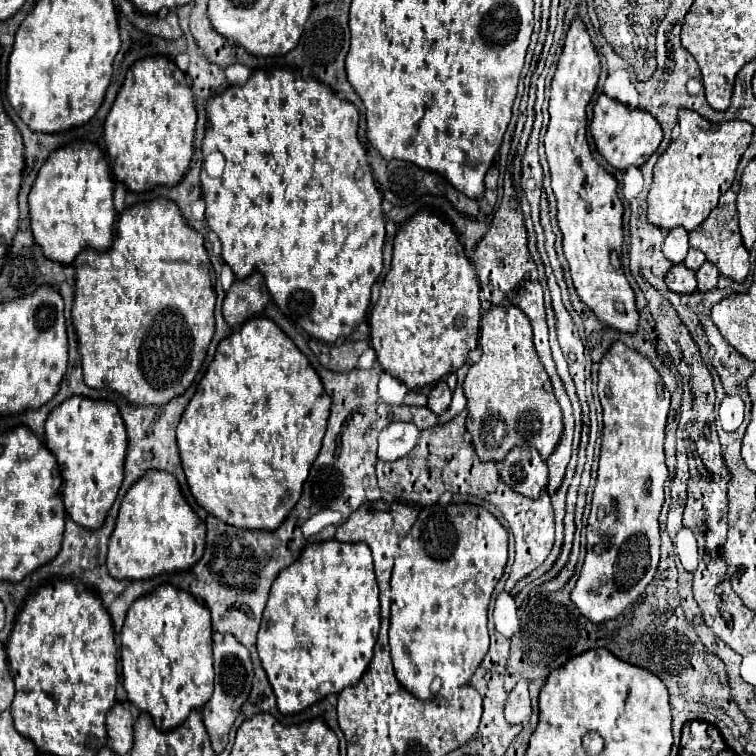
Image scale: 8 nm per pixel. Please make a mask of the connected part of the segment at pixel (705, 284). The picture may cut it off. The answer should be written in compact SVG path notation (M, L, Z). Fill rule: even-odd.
M704 262L704 264L698 268L696 274L698 274L698 290L700 290L700 292L708 292L708 290L716 288L720 272L718 272L718 268L716 268L712 262Z

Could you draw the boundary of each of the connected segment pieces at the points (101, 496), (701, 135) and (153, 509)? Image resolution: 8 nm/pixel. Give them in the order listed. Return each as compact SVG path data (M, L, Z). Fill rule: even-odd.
M72 396L50 414L50 418L46 422L46 448L56 456L56 462L60 466L60 474L64 480L64 484L60 488L60 496L62 496L66 514L78 526L88 528L88 530L98 530L104 526L106 516L118 496L122 480L124 480L126 446L128 446L128 438L126 438L124 420L112 402Z
M680 110L678 124L678 136L654 166L648 192L648 222L666 230L684 226L690 232L708 218L718 198L732 186L736 166L752 142L754 126L744 120L714 124L692 110Z
M148 472L122 502L108 544L108 572L118 580L150 580L160 574L188 572L204 554L206 528L188 506L178 480L168 472Z

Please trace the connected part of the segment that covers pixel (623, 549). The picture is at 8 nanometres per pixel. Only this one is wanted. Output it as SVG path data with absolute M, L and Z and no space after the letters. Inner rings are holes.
M614 342L600 360L598 396L604 410L600 464L586 528L586 558L576 588L572 590L572 602L594 624L616 618L616 614L630 608L630 604L640 598L640 594L656 574L660 560L658 516L664 506L664 482L668 478L668 470L664 464L664 426L670 408L670 394L656 368L644 354L628 348L622 342Z

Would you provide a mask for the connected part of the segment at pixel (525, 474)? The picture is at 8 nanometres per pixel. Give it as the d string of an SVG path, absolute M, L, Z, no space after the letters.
M514 446L498 464L500 478L528 498L536 498L546 490L548 466L532 446Z

